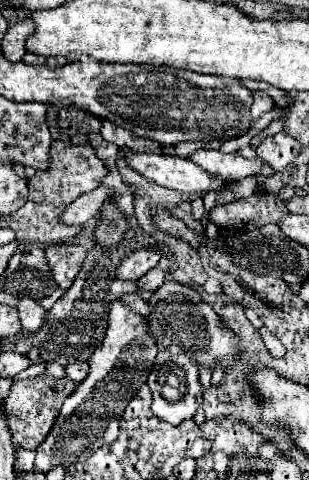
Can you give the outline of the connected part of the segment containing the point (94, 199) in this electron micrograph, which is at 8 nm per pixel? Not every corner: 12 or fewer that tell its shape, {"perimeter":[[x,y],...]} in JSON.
{"perimeter":[[103,186],[79,196],[63,210],[61,224],[83,226],[97,218],[113,190]]}

